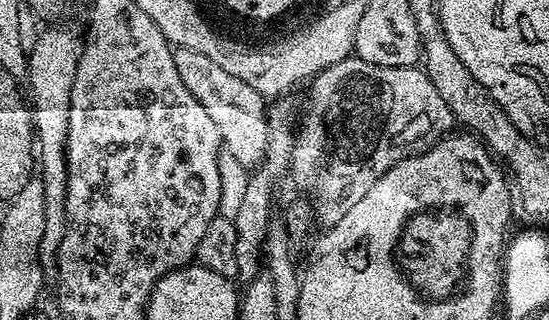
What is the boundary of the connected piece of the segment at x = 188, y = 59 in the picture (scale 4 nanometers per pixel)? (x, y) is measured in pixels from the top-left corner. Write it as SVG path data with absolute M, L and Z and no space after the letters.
M176 48L173 51L175 68L179 68L179 76L183 76L183 84L207 108L211 120L219 124L219 132L224 149L228 157L239 160L247 168L260 166L265 158L265 149L269 143L269 129L267 128L267 102L266 99L255 94L243 81L230 76L224 68L219 68L215 60L207 60L207 56L199 56L187 48Z

